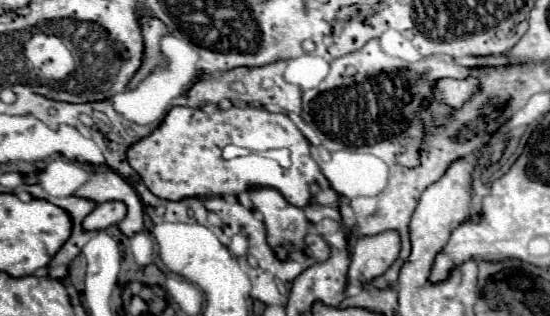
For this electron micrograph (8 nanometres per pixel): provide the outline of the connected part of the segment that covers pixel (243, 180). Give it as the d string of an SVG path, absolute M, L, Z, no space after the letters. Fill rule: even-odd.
M233 105L229 109L215 109L213 113L191 107L173 107L157 129L127 149L127 161L141 175L143 183L153 195L169 201L209 193L239 195L249 187L273 187L297 207L305 207L313 199L323 205L339 207L339 195L319 171L317 161L309 155L309 141L303 137L297 125L285 113L271 113L251 105ZM231 143L241 147L253 147L255 143L255 149L247 157L223 159L221 153ZM275 147L285 147L291 151L289 169L283 169L277 161L259 155L259 151ZM309 183L317 183L321 187L317 197L311 197Z

